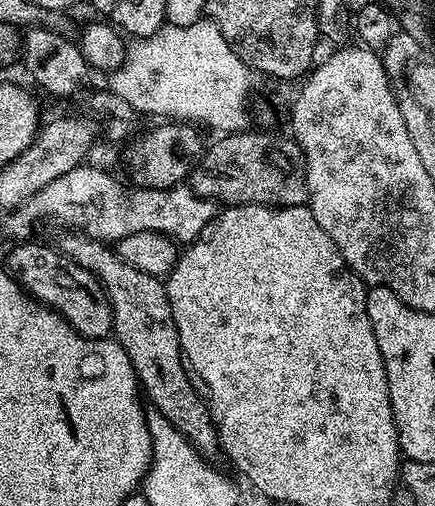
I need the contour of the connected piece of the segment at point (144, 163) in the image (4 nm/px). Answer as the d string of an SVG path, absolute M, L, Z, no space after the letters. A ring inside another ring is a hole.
M161 121L158 127L145 131L126 151L123 159L133 170L136 186L144 189L167 189L182 186L192 175L202 155L207 150L207 139L200 135L198 128L189 121Z

